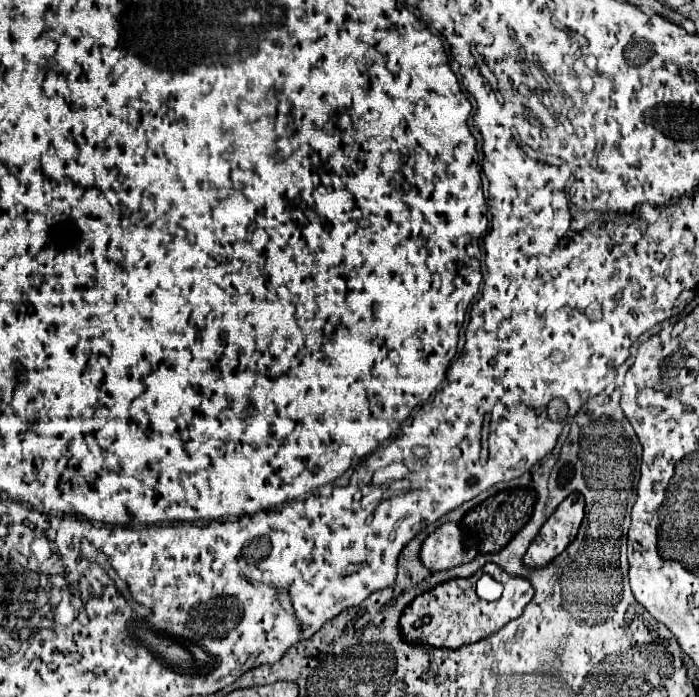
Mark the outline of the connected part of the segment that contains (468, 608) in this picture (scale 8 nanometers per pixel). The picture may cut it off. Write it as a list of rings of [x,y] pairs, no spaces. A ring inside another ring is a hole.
[[[487,563],[485,571],[495,571],[493,575],[497,577],[497,581],[503,583],[501,599],[489,603],[489,601],[483,601],[481,597],[477,597],[475,581],[479,579],[481,573],[475,573],[467,579],[451,579],[447,583],[441,583],[441,585],[433,587],[427,593],[419,595],[403,611],[403,615],[401,615],[401,633],[403,633],[403,637],[411,643],[427,643],[427,645],[435,645],[435,647],[457,649],[461,645],[469,645],[469,643],[475,643],[479,639],[485,639],[487,635],[499,631],[509,621],[517,619],[523,613],[525,605],[533,599],[533,585],[523,577],[507,575],[507,571],[503,571],[495,563]],[[457,581],[463,581],[463,589]],[[425,615],[431,617],[429,623],[423,621]]]

